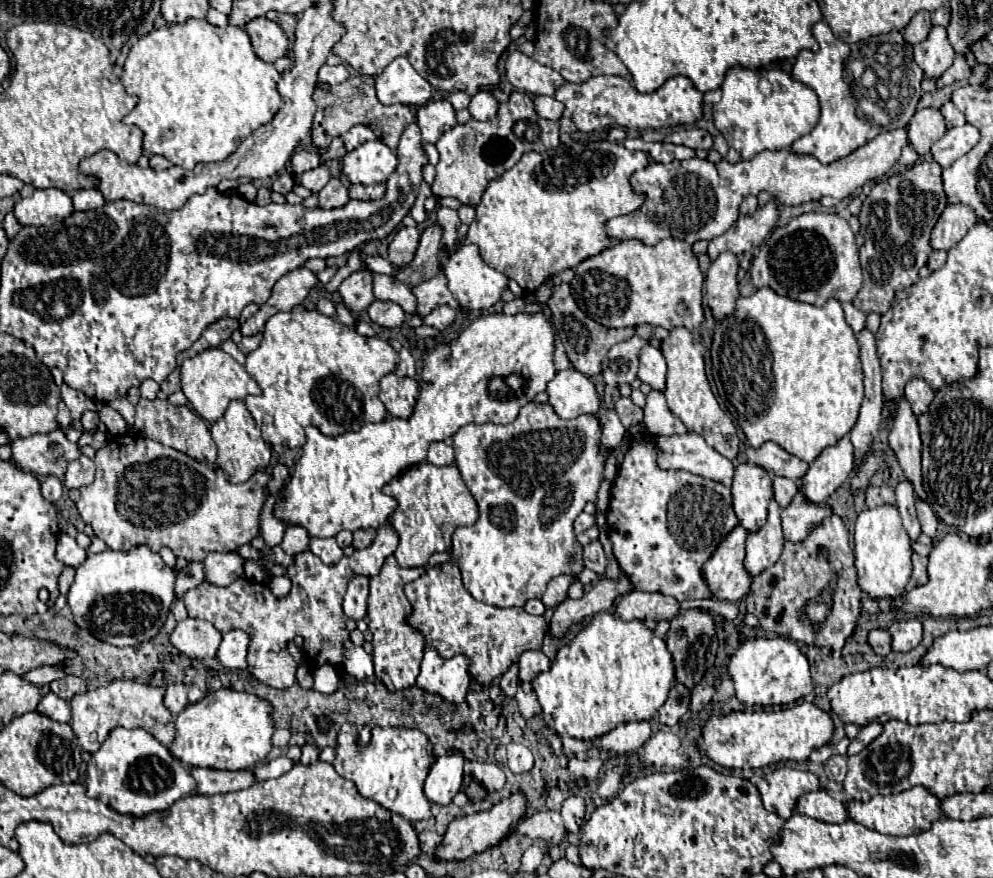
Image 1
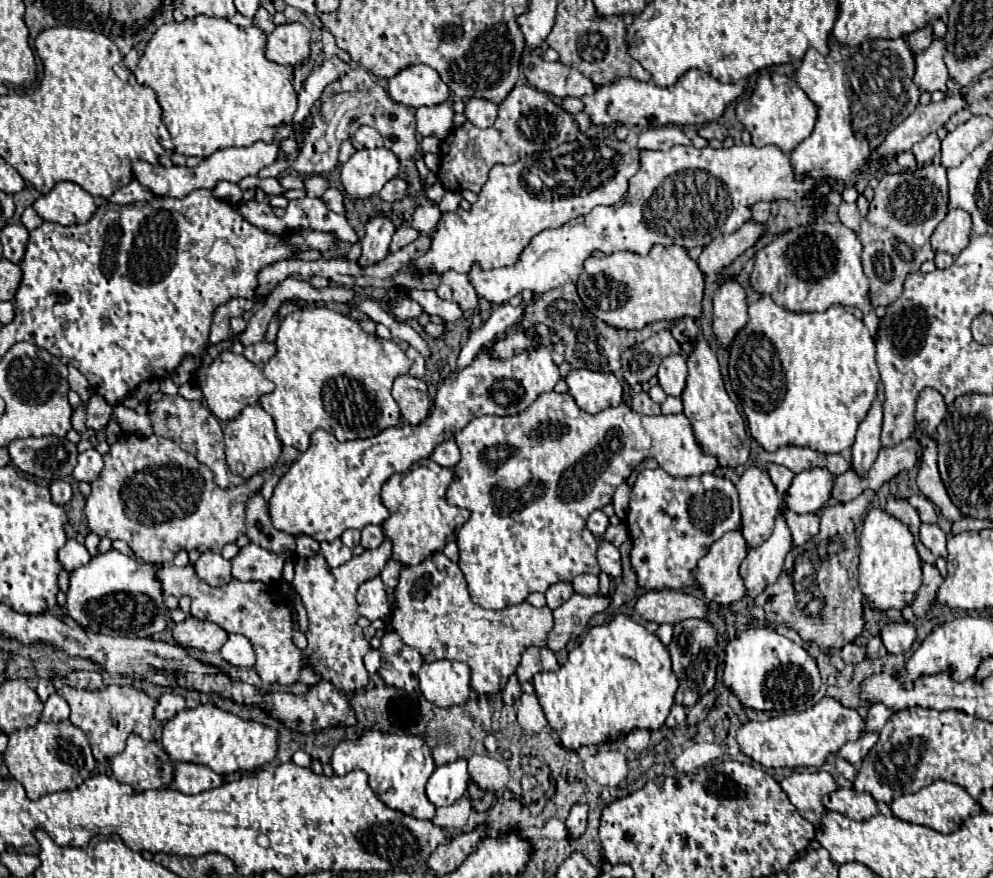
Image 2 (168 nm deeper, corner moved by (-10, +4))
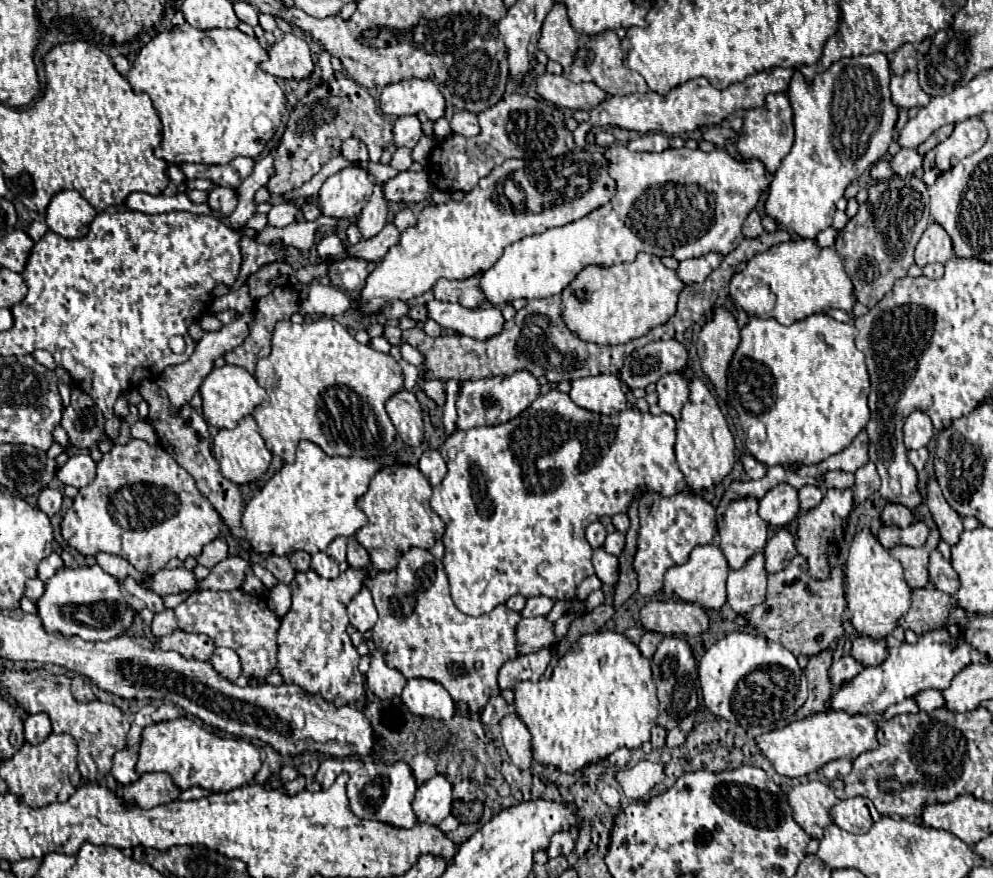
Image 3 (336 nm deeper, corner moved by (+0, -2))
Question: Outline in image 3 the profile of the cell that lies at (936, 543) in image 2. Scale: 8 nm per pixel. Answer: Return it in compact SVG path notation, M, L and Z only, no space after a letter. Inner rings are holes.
M939 550L931 552L929 558L929 574L931 574L931 582L935 584L937 590L947 592L949 596L953 596L957 592L957 572L953 570L953 566L941 556Z

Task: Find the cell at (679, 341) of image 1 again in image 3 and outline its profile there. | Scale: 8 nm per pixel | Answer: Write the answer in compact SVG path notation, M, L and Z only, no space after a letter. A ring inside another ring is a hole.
M697 378L689 384L689 388L691 388L689 400L683 408L681 420L677 422L675 452L677 452L679 470L683 472L687 482L687 490L699 492L703 488L711 488L719 484L731 472L735 462L735 442L727 428L725 416L721 414L717 400L709 392L709 388Z

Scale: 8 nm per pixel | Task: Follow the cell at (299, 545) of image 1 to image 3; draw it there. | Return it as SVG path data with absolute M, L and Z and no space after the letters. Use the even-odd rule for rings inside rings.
M295 552L289 560L297 572L307 572L311 568L311 556L307 552Z

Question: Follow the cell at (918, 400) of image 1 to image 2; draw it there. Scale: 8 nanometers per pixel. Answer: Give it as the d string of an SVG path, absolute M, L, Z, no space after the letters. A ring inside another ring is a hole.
M925 388L919 394L915 420L917 420L917 424L921 426L923 432L933 436L935 428L941 424L941 420L945 416L945 412L947 412L947 404L945 404L943 396L935 388Z

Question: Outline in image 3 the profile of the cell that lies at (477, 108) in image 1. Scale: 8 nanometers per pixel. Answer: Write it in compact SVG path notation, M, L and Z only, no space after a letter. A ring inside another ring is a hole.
M455 112L453 120L451 120L451 130L455 134L461 134L465 138L469 136L477 136L479 134L479 122L477 116L473 112Z

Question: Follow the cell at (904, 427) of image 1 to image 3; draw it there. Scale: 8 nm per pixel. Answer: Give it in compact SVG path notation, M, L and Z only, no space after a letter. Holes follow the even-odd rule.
M927 480L927 498L925 498L933 520L941 532L941 540L945 540L949 546L955 546L959 542L959 536L963 532L961 516L945 502L941 488L935 480Z

